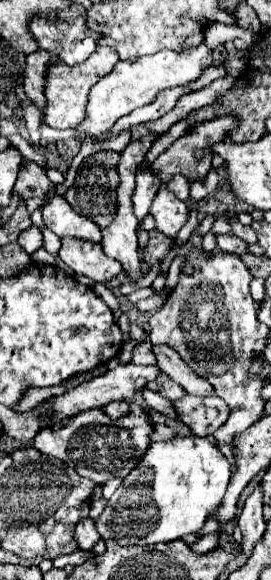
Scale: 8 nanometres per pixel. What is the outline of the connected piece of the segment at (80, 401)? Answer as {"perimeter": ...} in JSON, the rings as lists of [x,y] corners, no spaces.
{"perimeter":[[[129,363],[125,367],[119,365],[119,367],[115,367],[115,369],[99,375],[99,377],[93,377],[91,381],[85,381],[83,385],[77,385],[75,389],[69,389],[61,397],[55,397],[55,401],[53,401],[55,415],[53,415],[51,423],[47,423],[47,425],[53,425],[53,423],[57,423],[63,417],[71,417],[75,413],[81,413],[83,409],[105,407],[111,401],[133,401],[135,395],[139,395],[159,375],[161,375],[161,369],[157,365],[155,367],[139,367],[139,365],[133,365],[133,363]]]}

